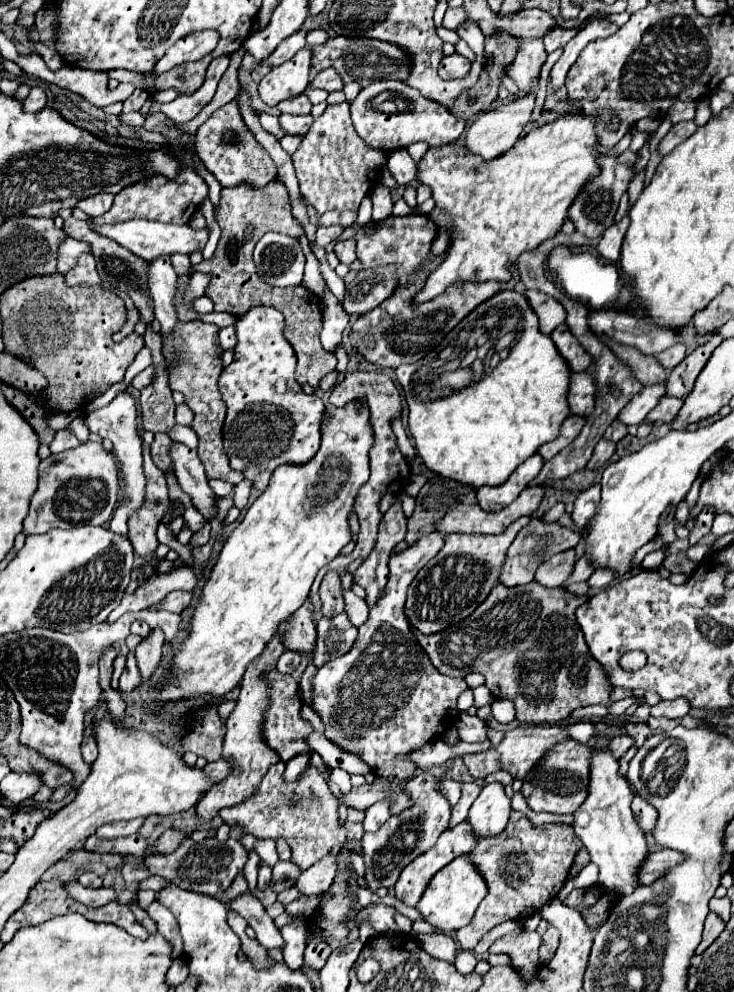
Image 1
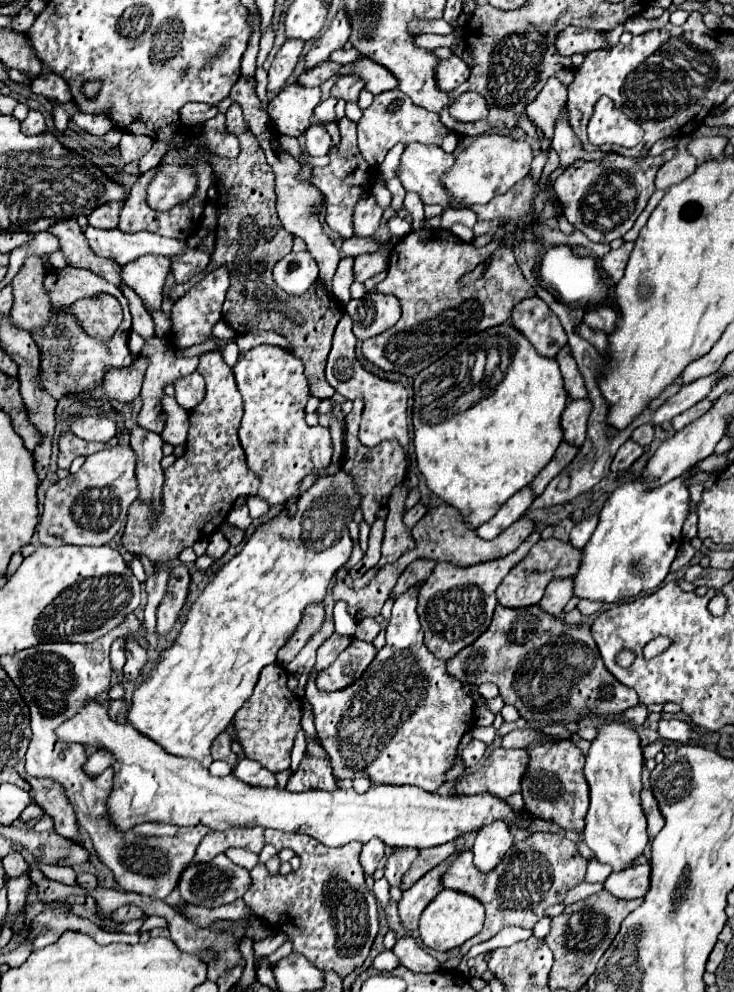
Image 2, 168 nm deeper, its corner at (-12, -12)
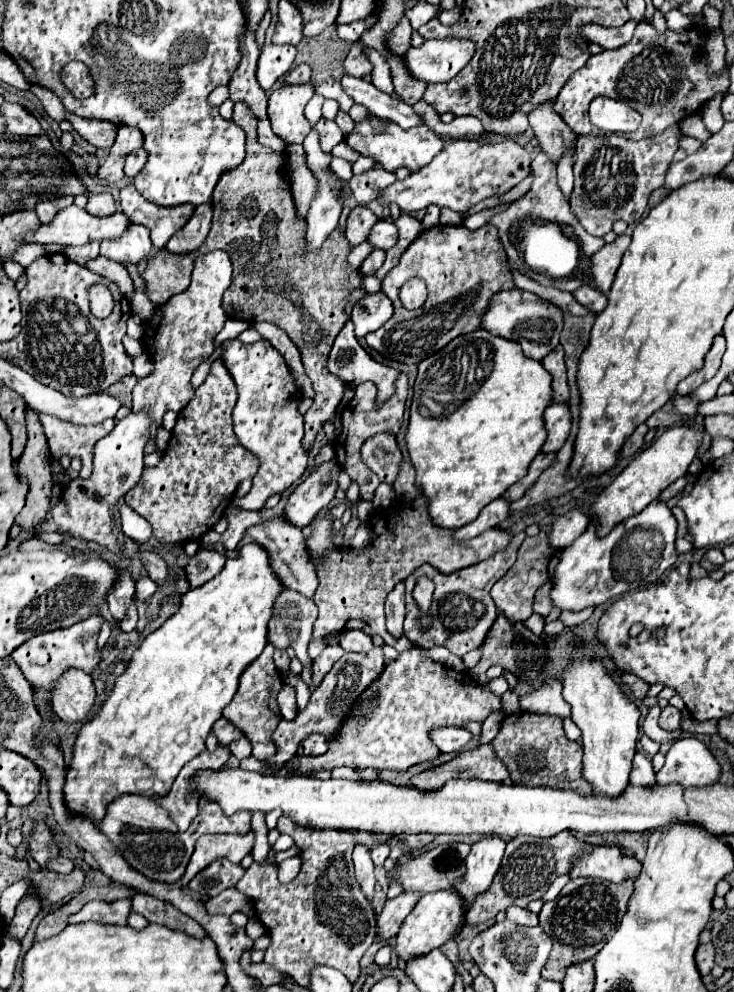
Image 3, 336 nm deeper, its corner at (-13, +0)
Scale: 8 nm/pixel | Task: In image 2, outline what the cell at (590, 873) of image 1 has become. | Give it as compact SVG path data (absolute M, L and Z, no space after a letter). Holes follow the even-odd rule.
M579 884L575 890L571 890L569 894L567 894L567 898L565 898L565 904L573 904L575 900L581 900L581 898L587 898L587 896L591 896L591 894L595 894L595 892L601 892L603 890L603 884Z

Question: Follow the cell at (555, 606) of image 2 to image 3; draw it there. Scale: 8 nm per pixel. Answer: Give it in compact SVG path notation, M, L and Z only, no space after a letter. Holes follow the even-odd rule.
M546 582L534 596L534 604L532 604L534 614L546 618L548 612L552 610L552 602L550 602L550 582Z

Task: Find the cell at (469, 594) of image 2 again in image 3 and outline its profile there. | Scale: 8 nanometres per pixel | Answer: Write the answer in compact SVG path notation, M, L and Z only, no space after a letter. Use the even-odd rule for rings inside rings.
M520 532L520 534L514 536L514 540L508 544L506 550L490 556L488 560L484 560L484 562L480 562L476 566L462 568L462 570L458 570L454 574L448 574L448 576L436 572L436 568L430 568L428 564L416 568L416 572L412 572L404 580L404 584L406 584L404 636L412 644L416 644L420 648L444 646L456 656L464 656L466 652L478 648L486 640L486 636L488 636L488 632L490 632L490 628L492 628L492 624L494 624L494 620L498 616L498 610L496 610L496 606L492 604L492 598L490 598L490 588L496 584L496 580L500 580L512 568L512 564L516 562L516 552L518 552L518 548L520 548L524 538L526 538L526 534ZM420 576L428 576L436 584L434 602L432 602L432 608L430 608L432 628L426 630L426 632L422 632L418 628L418 608L414 604L414 598L412 598L412 586L416 584L416 580Z

